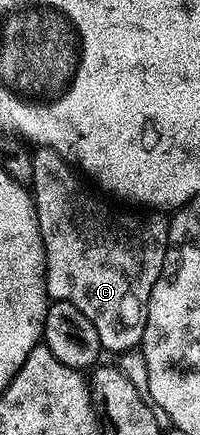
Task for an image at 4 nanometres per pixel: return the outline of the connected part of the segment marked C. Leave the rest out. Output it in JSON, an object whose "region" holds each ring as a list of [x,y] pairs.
{"region":[[[49,146],[32,150],[30,193],[36,204],[36,215],[44,245],[44,279],[49,299],[69,302],[94,324],[98,340],[105,351],[135,350],[144,335],[150,292],[162,272],[168,251],[169,219],[160,212],[119,214],[100,198],[95,198],[80,183],[81,175]]]}

